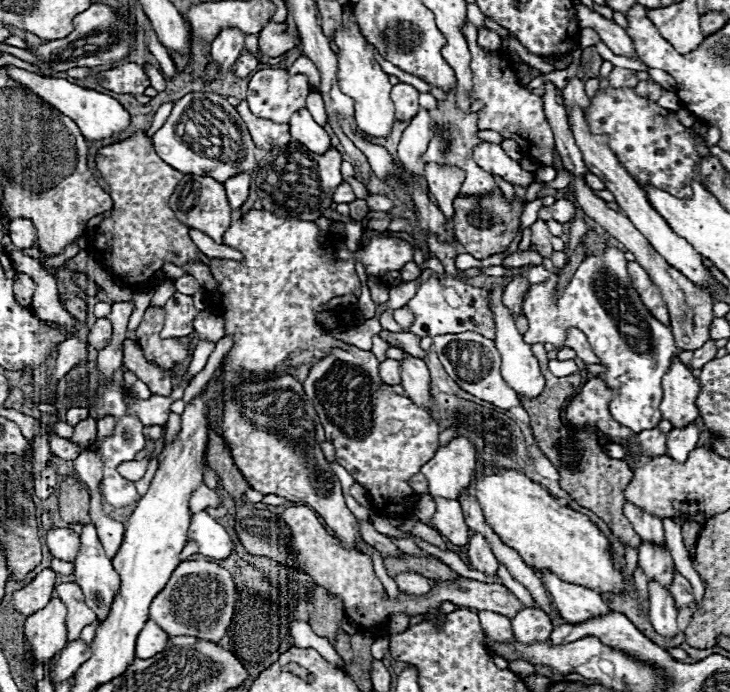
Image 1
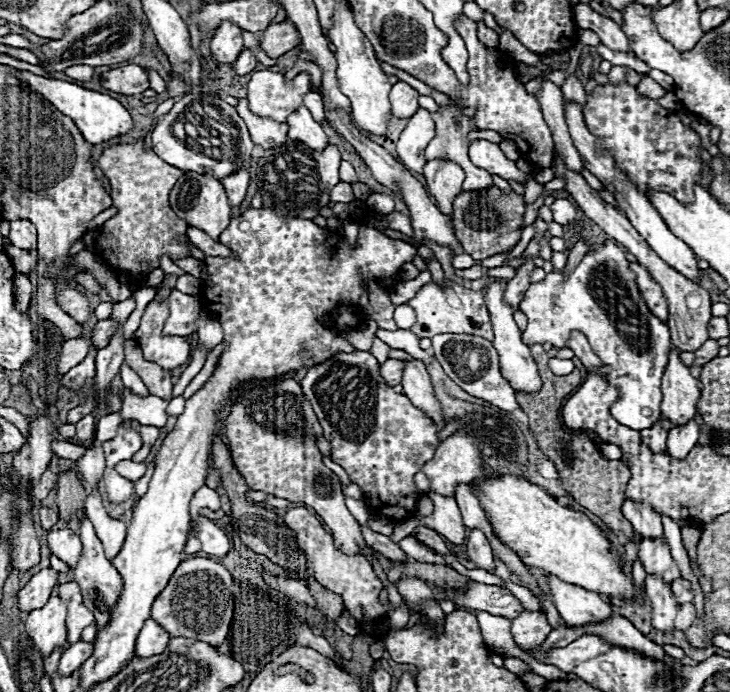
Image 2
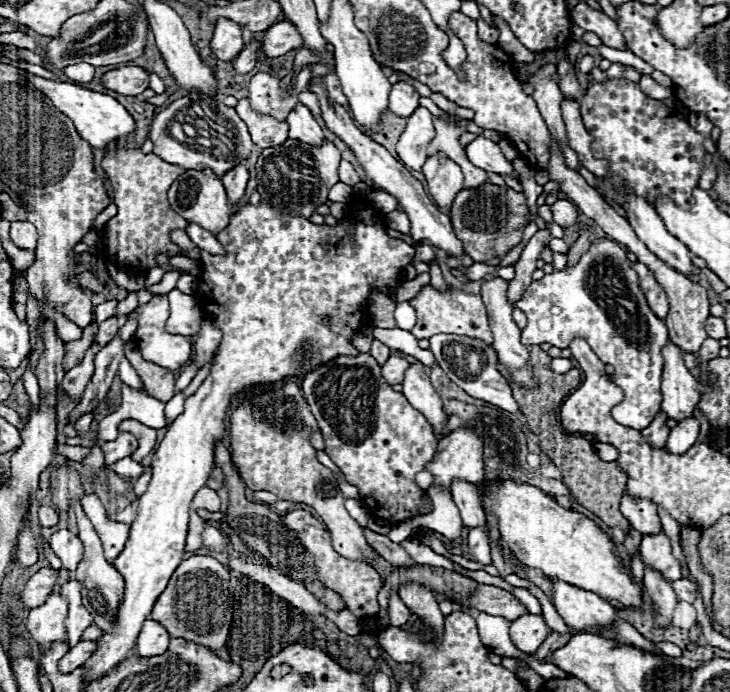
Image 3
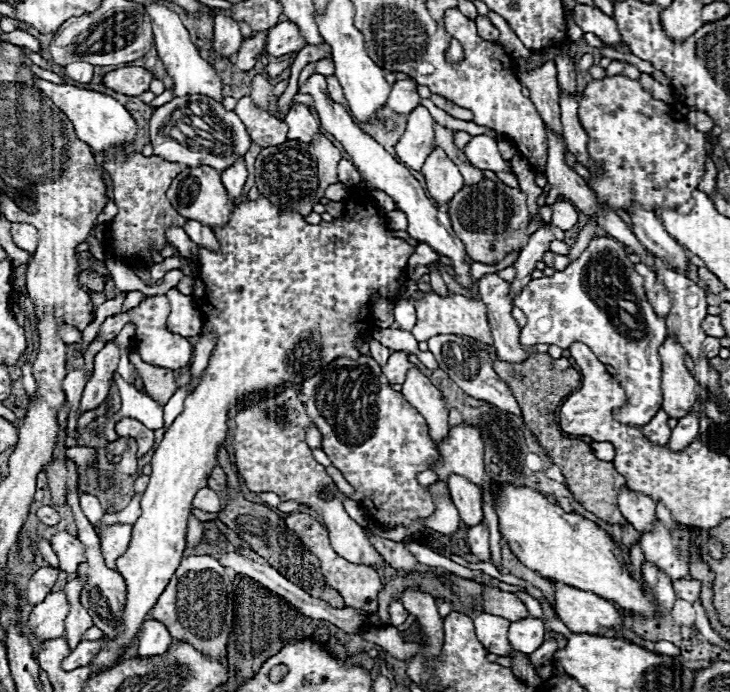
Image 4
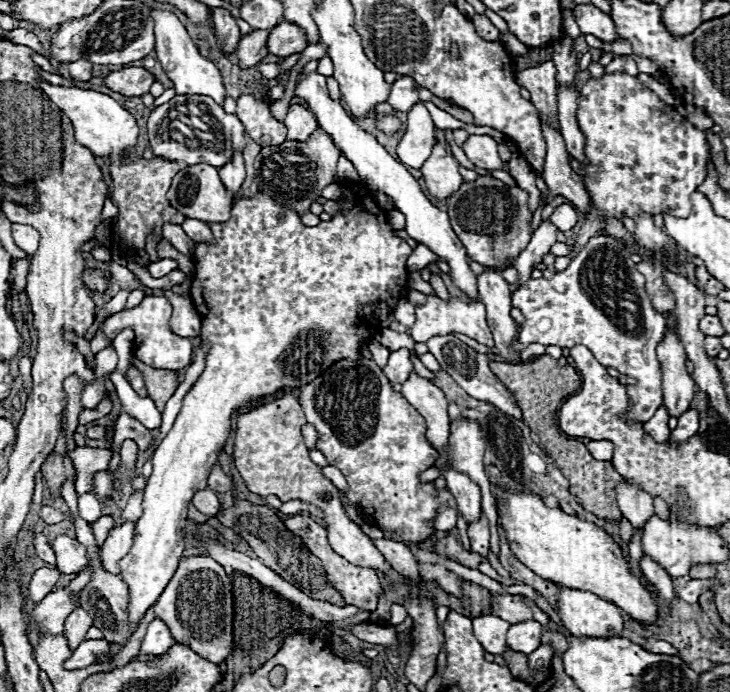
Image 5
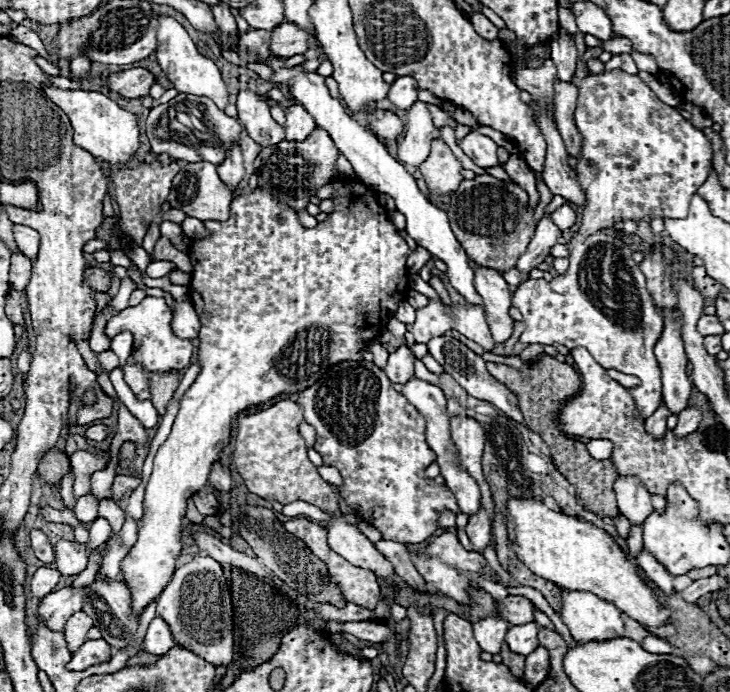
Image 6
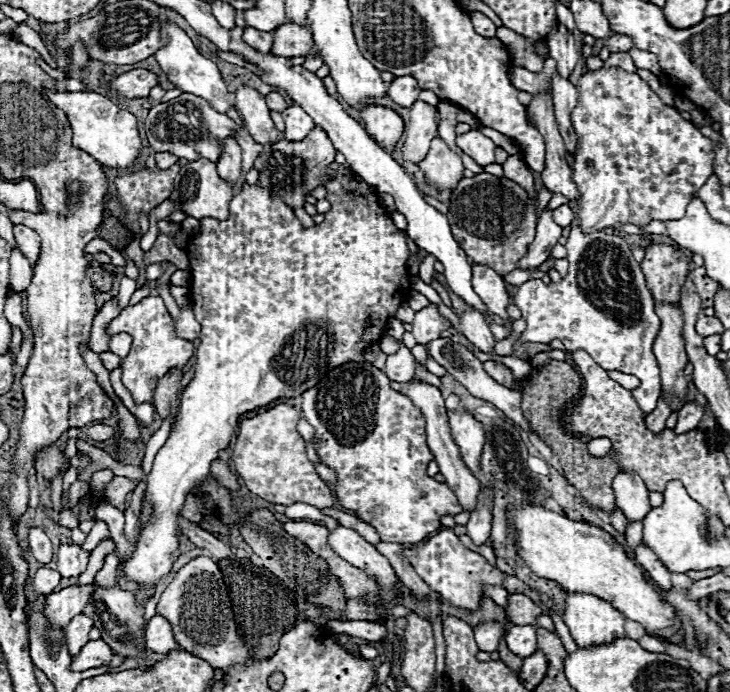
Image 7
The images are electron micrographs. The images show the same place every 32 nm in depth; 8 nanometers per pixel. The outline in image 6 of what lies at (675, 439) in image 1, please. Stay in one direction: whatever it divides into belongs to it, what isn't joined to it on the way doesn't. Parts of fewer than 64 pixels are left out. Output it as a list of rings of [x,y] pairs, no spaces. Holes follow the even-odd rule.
[[[688,406],[686,410],[682,410],[678,414],[678,426],[674,428],[674,436],[676,438],[686,438],[690,436],[692,432],[698,430],[698,422],[702,420],[702,412],[698,408],[692,408]]]

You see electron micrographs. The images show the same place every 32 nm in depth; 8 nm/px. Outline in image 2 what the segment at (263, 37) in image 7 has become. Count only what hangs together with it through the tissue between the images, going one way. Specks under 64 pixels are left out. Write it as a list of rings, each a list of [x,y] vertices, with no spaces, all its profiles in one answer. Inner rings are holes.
[[[242,50],[238,60],[234,62],[234,70],[236,70],[238,76],[246,76],[246,74],[250,74],[256,68],[256,64],[258,64],[256,56],[250,50]]]

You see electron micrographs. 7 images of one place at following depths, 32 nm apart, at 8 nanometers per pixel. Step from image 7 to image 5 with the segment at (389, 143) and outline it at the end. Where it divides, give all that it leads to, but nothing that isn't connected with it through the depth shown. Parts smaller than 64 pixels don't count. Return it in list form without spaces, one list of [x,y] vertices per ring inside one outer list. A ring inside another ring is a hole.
[[[376,114],[376,126],[386,132],[386,134],[394,134],[400,128],[400,122],[394,116],[380,116]]]

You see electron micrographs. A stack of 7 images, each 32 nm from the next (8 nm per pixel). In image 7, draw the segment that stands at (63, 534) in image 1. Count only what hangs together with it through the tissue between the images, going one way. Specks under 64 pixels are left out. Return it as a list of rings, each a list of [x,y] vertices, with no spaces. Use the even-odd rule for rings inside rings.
[[[60,544],[56,552],[56,562],[58,562],[58,572],[64,578],[80,576],[86,570],[88,552],[76,544]]]

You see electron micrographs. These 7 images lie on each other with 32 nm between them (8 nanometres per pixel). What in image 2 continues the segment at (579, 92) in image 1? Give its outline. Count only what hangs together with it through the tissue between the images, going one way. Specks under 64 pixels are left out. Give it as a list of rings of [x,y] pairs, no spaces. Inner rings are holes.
[[[576,76],[566,78],[566,82],[562,84],[562,94],[564,94],[566,102],[574,102],[574,104],[582,104],[582,106],[586,104],[584,86],[582,86],[582,82]]]

